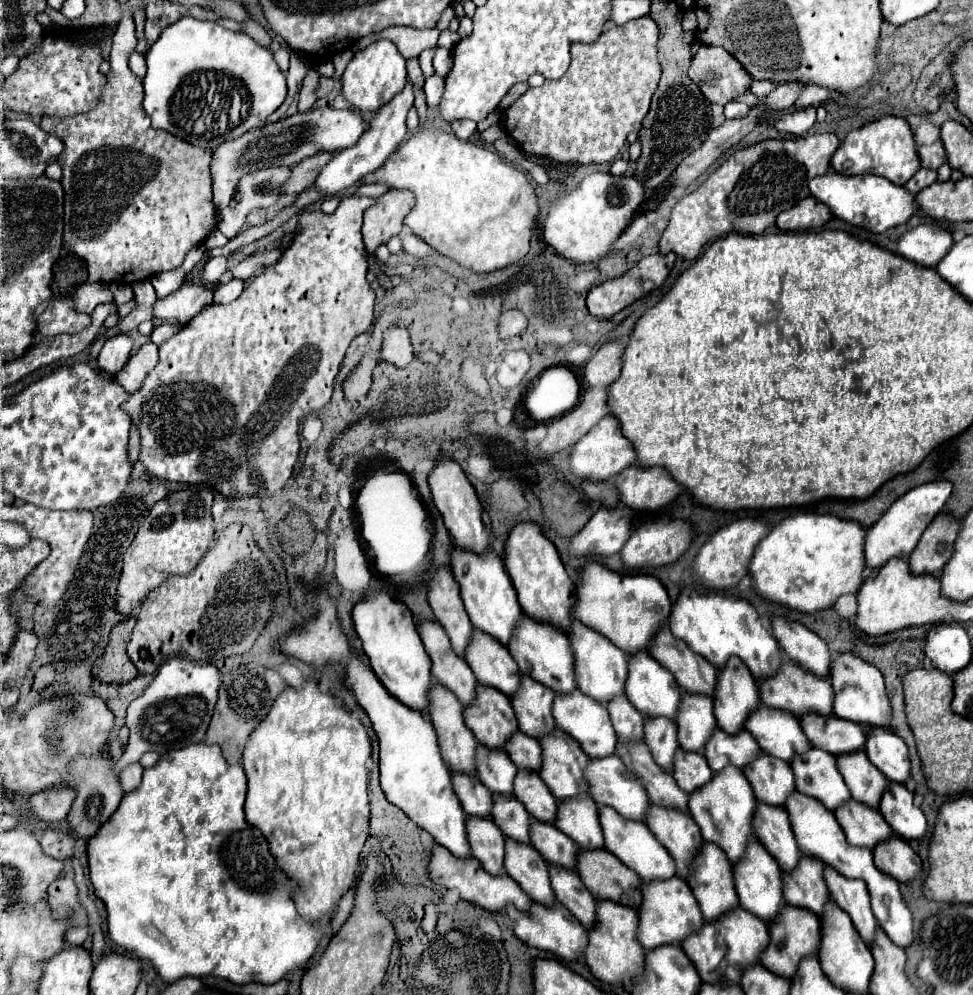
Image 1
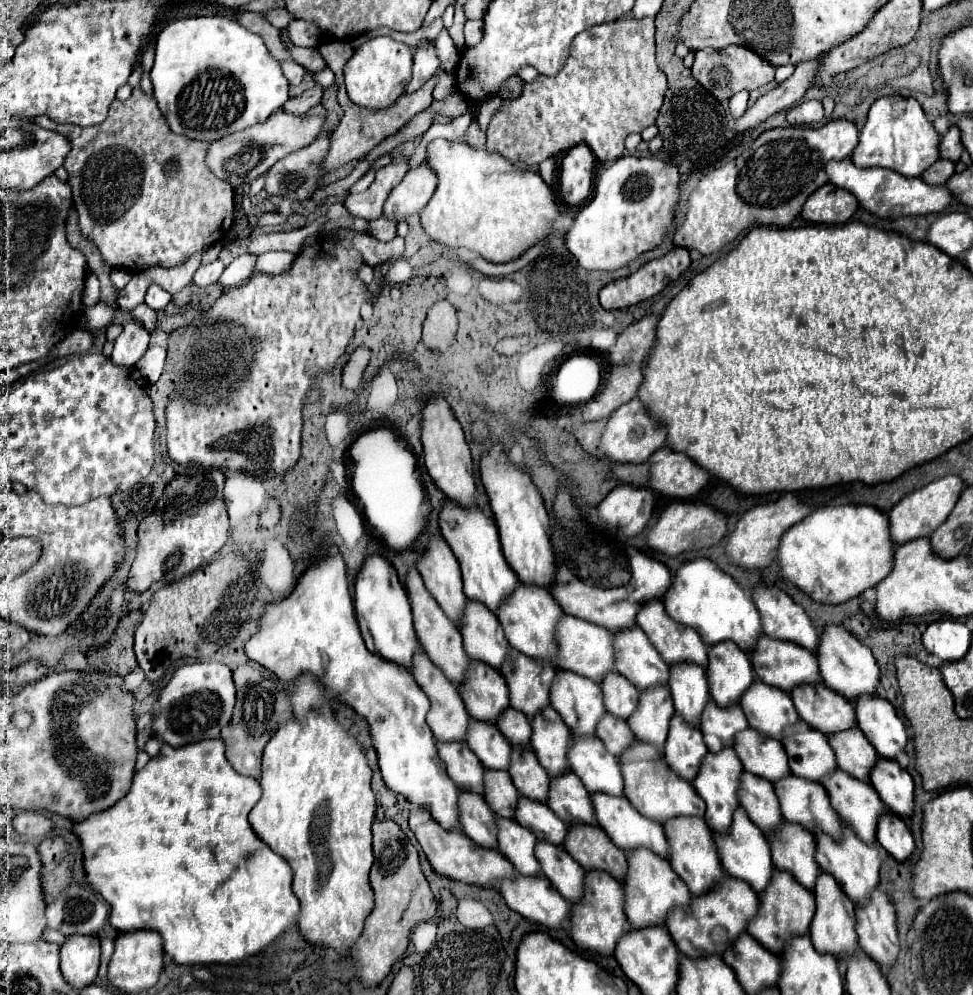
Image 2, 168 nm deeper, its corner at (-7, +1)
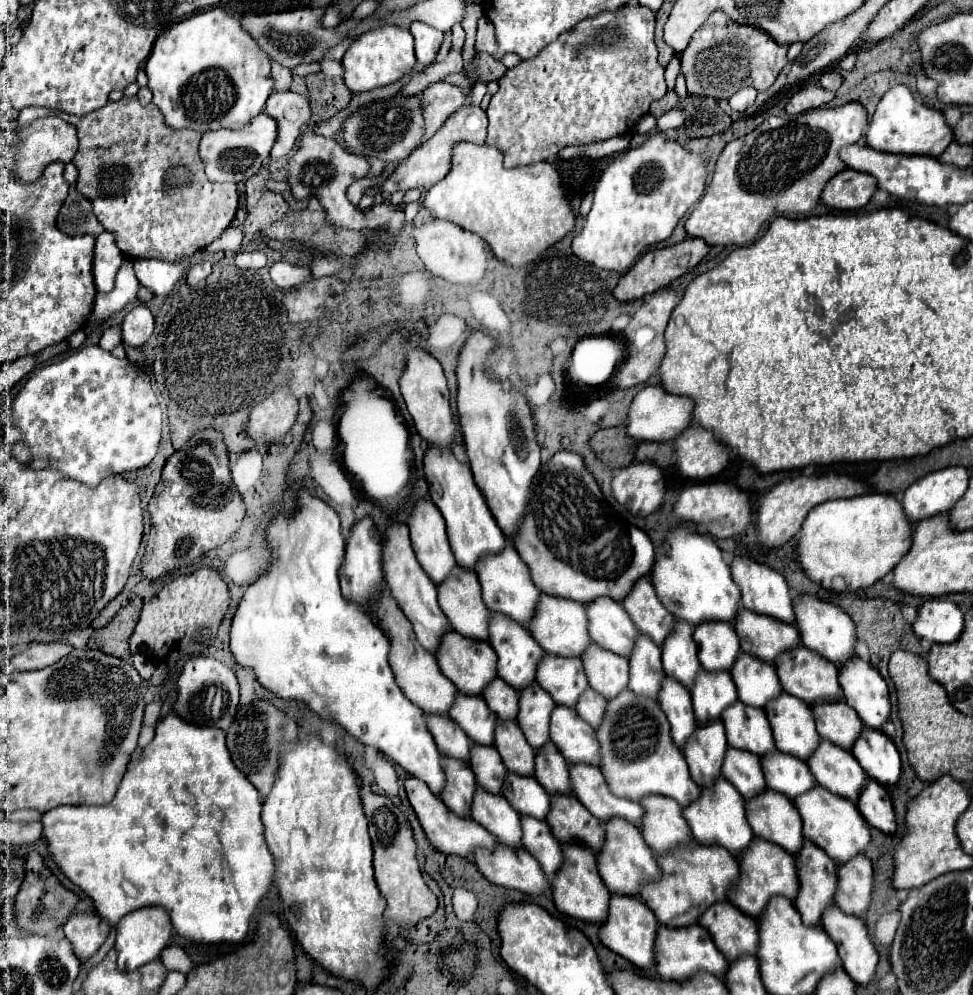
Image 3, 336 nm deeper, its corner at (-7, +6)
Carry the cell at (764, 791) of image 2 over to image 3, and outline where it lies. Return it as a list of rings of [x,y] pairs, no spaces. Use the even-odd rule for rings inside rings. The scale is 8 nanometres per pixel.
[[[728,748],[726,762],[722,766],[722,776],[742,794],[746,802],[766,792],[760,758],[754,758],[754,754],[746,754],[744,750]]]

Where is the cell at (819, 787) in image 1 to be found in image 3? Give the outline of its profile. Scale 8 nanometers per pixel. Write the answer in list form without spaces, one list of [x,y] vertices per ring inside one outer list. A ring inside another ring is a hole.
[[[784,692],[778,700],[766,706],[766,716],[774,732],[776,748],[780,752],[796,756],[804,762],[814,754],[822,738],[816,732],[810,706]]]

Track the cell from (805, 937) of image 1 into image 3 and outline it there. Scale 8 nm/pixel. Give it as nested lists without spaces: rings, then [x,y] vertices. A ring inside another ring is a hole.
[[[754,838],[750,850],[746,850],[746,854],[738,858],[738,862],[740,862],[740,880],[736,890],[730,894],[730,902],[746,916],[758,920],[764,914],[768,902],[776,896],[784,896],[790,902],[796,902],[800,880],[796,862],[790,854],[786,854],[786,850],[782,850],[780,846],[772,846],[770,842],[760,842],[760,838]]]

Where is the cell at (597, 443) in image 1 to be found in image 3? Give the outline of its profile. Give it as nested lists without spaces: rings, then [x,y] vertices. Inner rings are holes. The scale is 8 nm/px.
[[[646,386],[640,390],[632,404],[628,406],[628,416],[626,416],[626,434],[634,440],[642,442],[670,442],[674,440],[688,424],[692,418],[692,400],[686,396],[674,396],[668,394],[660,386]]]

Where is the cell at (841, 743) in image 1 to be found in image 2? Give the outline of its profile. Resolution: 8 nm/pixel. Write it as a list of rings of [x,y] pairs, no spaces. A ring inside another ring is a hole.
[[[822,681],[814,685],[806,683],[802,687],[794,687],[794,691],[790,691],[790,697],[800,719],[822,733],[844,731],[856,725],[852,701],[836,695]]]

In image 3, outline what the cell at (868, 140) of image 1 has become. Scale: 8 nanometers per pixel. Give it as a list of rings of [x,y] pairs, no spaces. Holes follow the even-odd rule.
[[[900,84],[890,88],[876,106],[872,122],[866,132],[866,146],[900,156],[940,156],[952,142],[952,130],[948,128],[944,116],[924,104],[918,104],[908,86]]]

